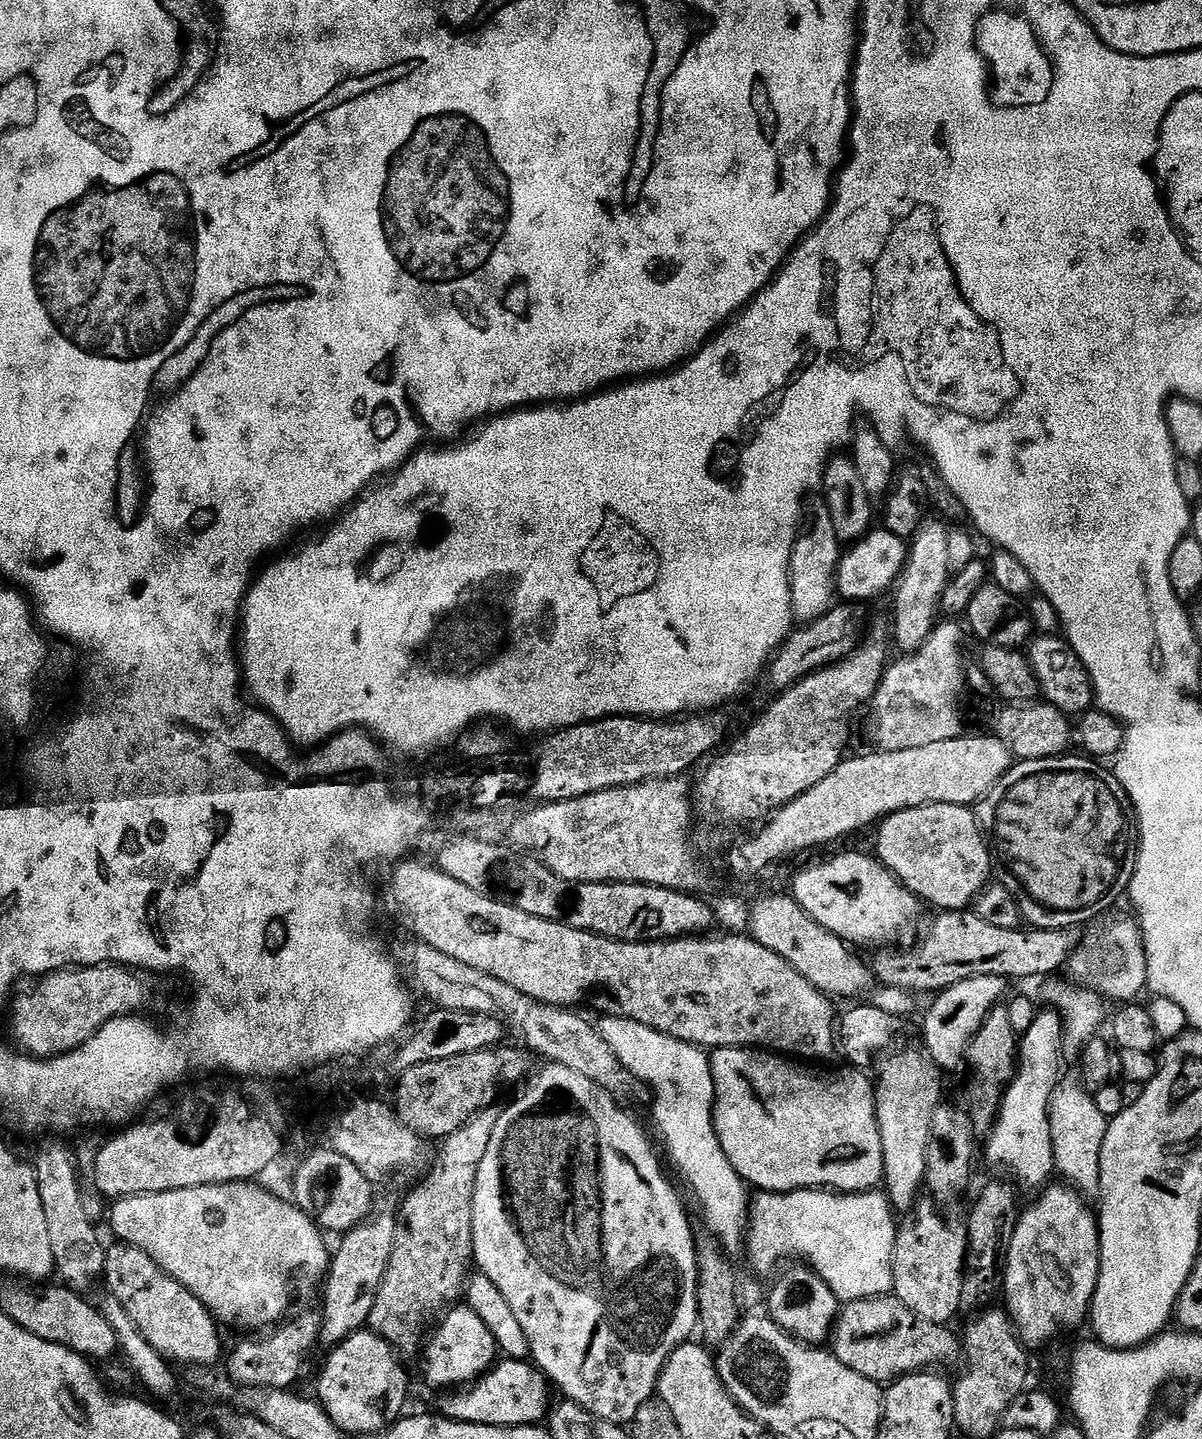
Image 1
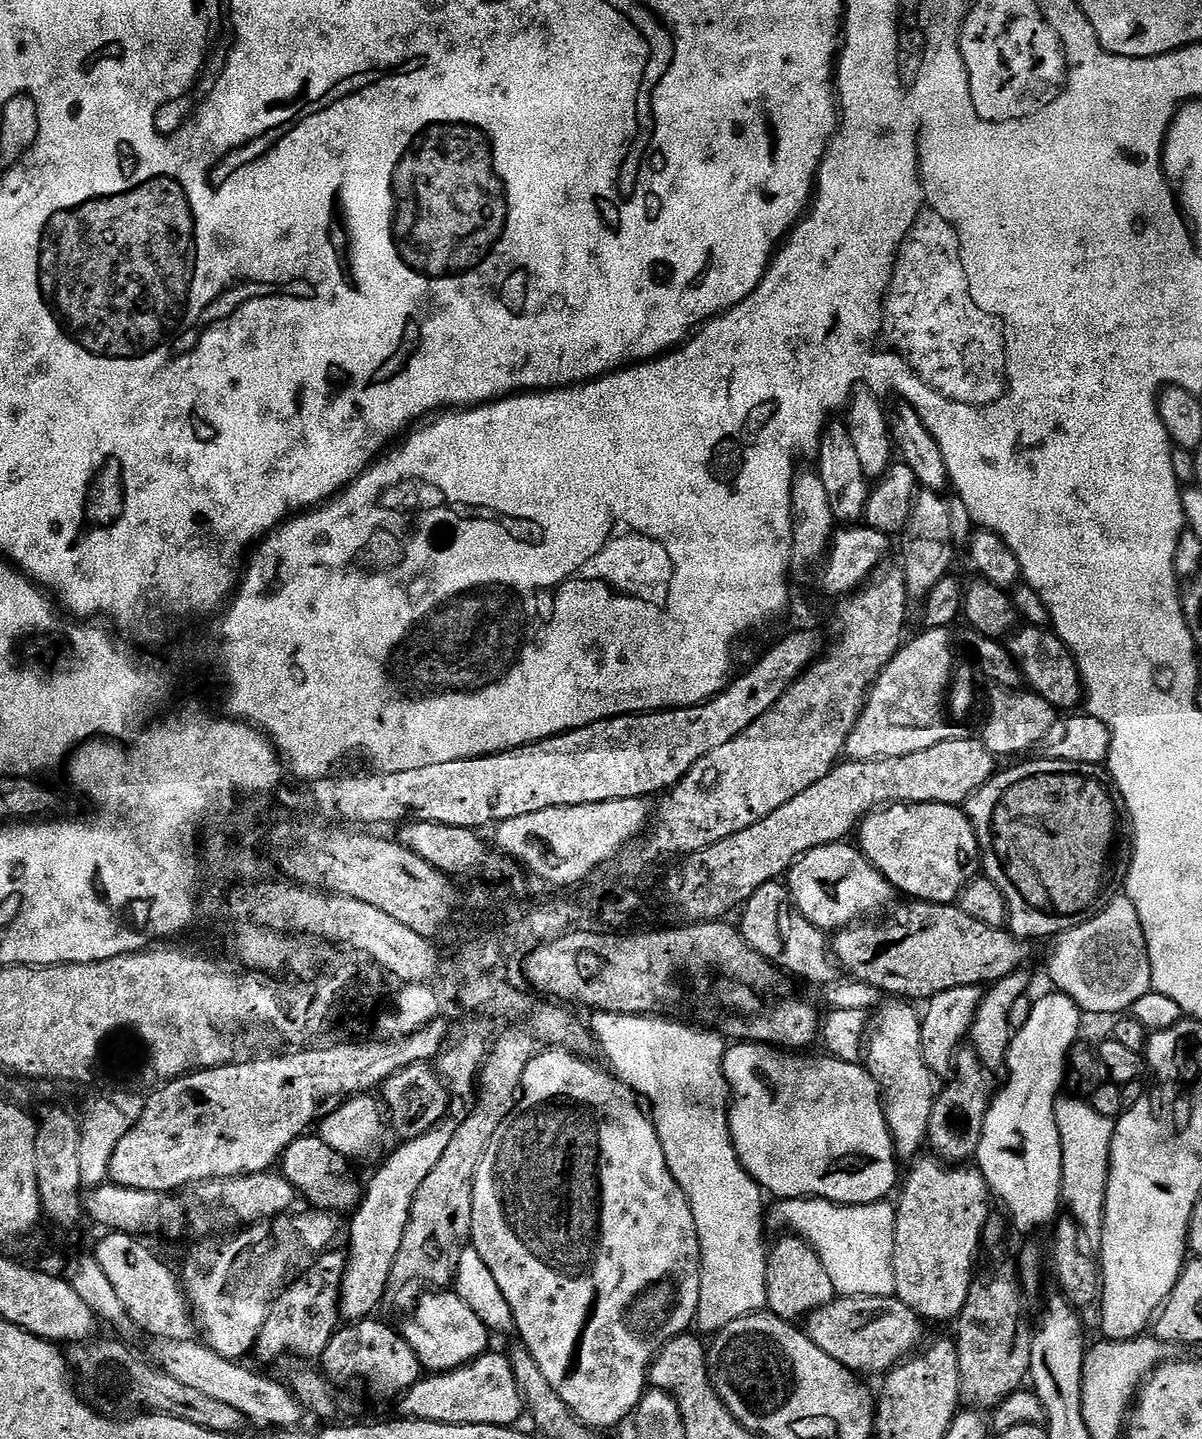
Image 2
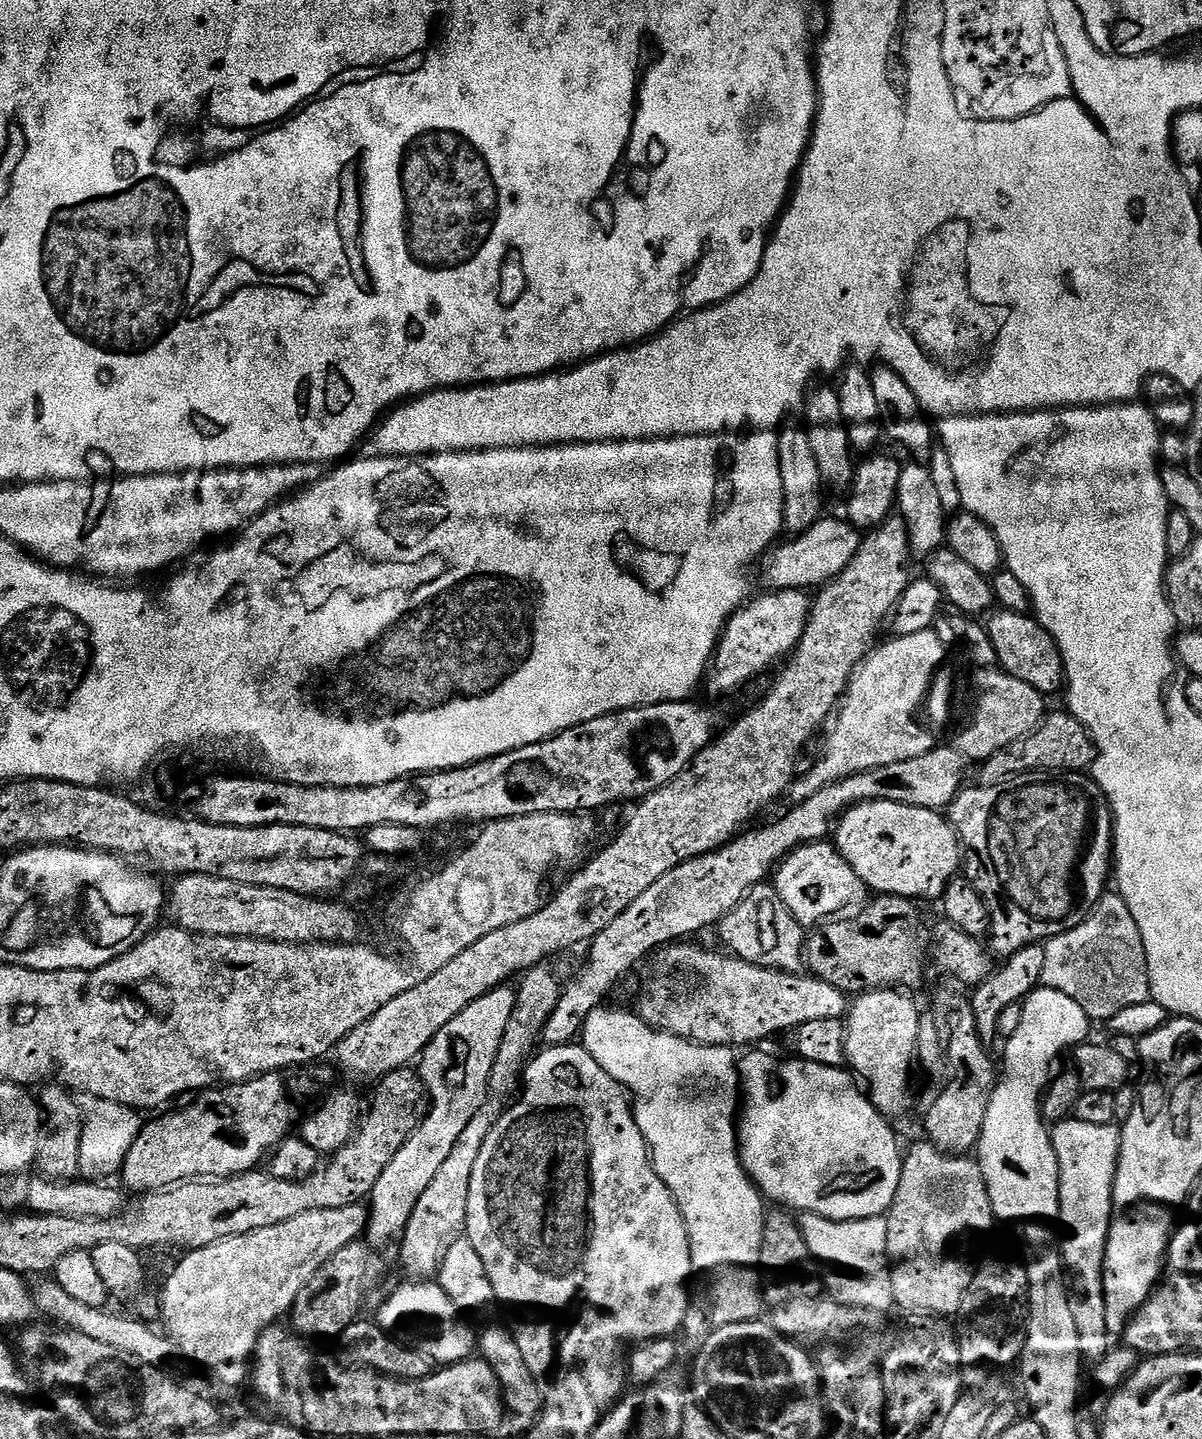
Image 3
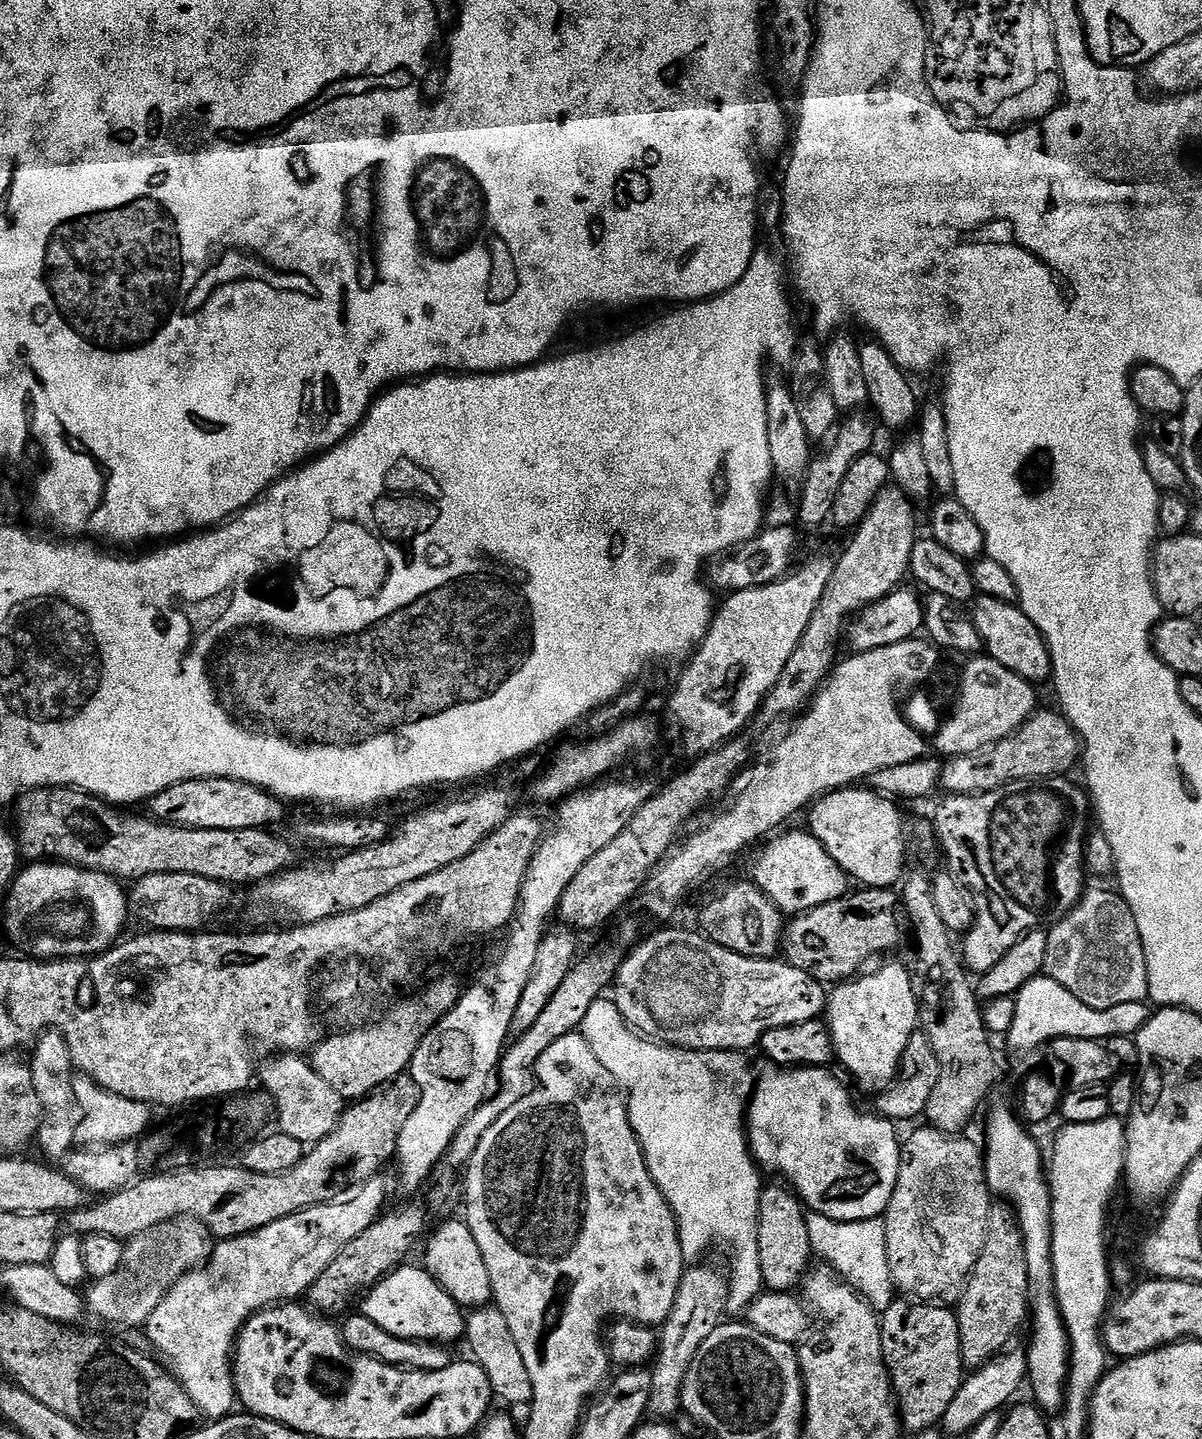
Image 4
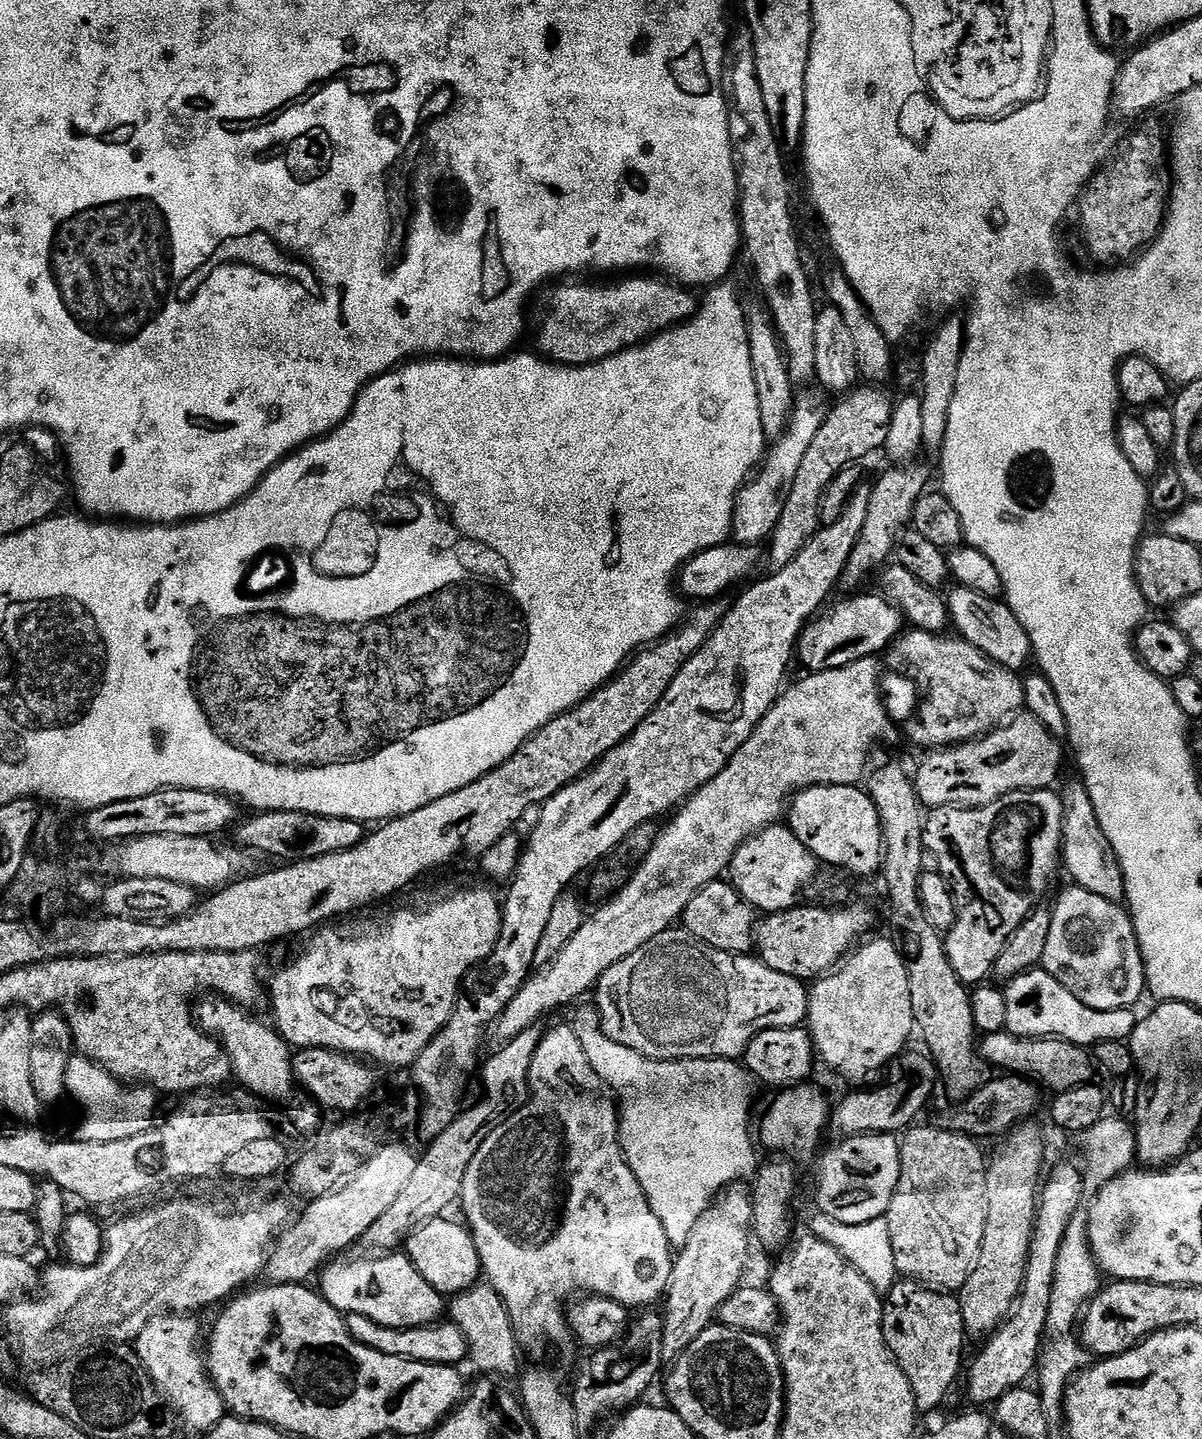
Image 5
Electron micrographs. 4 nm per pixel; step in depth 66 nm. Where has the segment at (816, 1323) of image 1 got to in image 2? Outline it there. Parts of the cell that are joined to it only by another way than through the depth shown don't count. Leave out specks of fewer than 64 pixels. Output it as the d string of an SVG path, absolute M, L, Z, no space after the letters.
M799 1238L780 1240L771 1245L767 1253L768 1273L766 1274L766 1294L768 1295L767 1311L780 1320L789 1322L803 1321L812 1313L826 1308L837 1295L830 1274L822 1266L819 1256L805 1241Z

